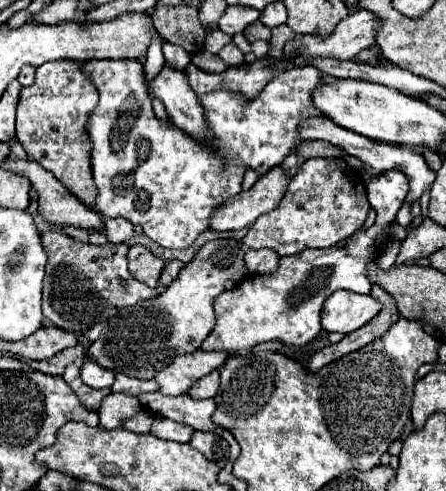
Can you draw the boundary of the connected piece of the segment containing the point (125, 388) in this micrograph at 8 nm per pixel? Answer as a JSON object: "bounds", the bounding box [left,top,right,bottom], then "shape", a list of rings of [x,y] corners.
{"bounds":[112,375,158,397],"shape":[[[116,375],[116,381],[112,385],[112,393],[124,393],[124,395],[132,395],[132,397],[138,397],[144,391],[158,391],[158,383],[154,379],[140,381],[134,377]]]}

